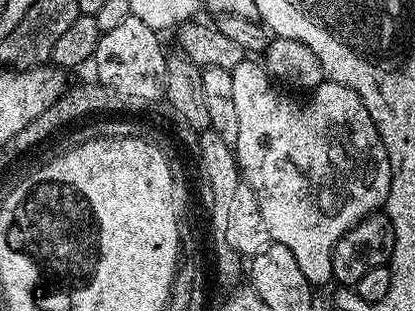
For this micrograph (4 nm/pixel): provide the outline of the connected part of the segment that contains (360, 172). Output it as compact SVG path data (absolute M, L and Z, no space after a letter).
M243 60L232 71L231 85L239 120L237 169L259 200L259 212L263 212L263 224L267 224L270 239L291 251L303 276L307 276L312 286L321 288L333 276L331 260L335 244L367 215L378 213L389 198L393 173L387 148L371 120L371 112L363 108L363 100L347 84L321 82L306 97L309 99L301 103L280 94L285 92L278 89L260 61Z

